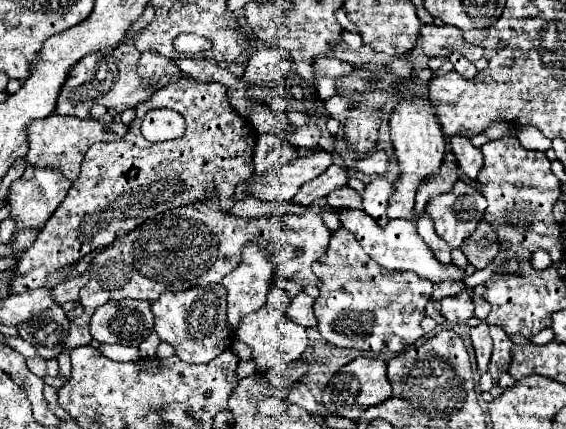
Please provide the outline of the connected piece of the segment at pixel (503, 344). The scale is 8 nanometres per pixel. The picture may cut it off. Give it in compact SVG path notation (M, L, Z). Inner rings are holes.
M491 325L491 339L493 339L493 355L491 355L491 363L489 363L489 373L493 375L493 379L497 379L499 373L507 371L511 365L513 341L497 325Z

